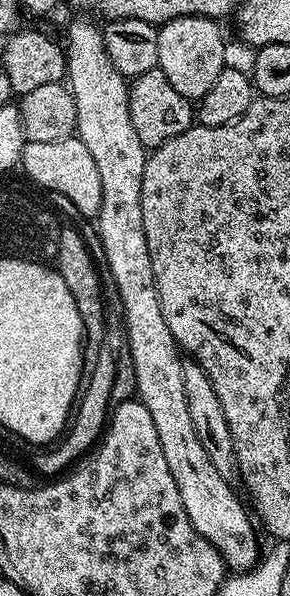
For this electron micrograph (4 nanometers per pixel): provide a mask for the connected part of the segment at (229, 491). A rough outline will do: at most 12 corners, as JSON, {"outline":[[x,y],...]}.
{"outline":[[93,19],[66,28],[77,139],[136,396],[188,522],[245,572],[258,536],[196,435],[140,206],[148,149]]}

